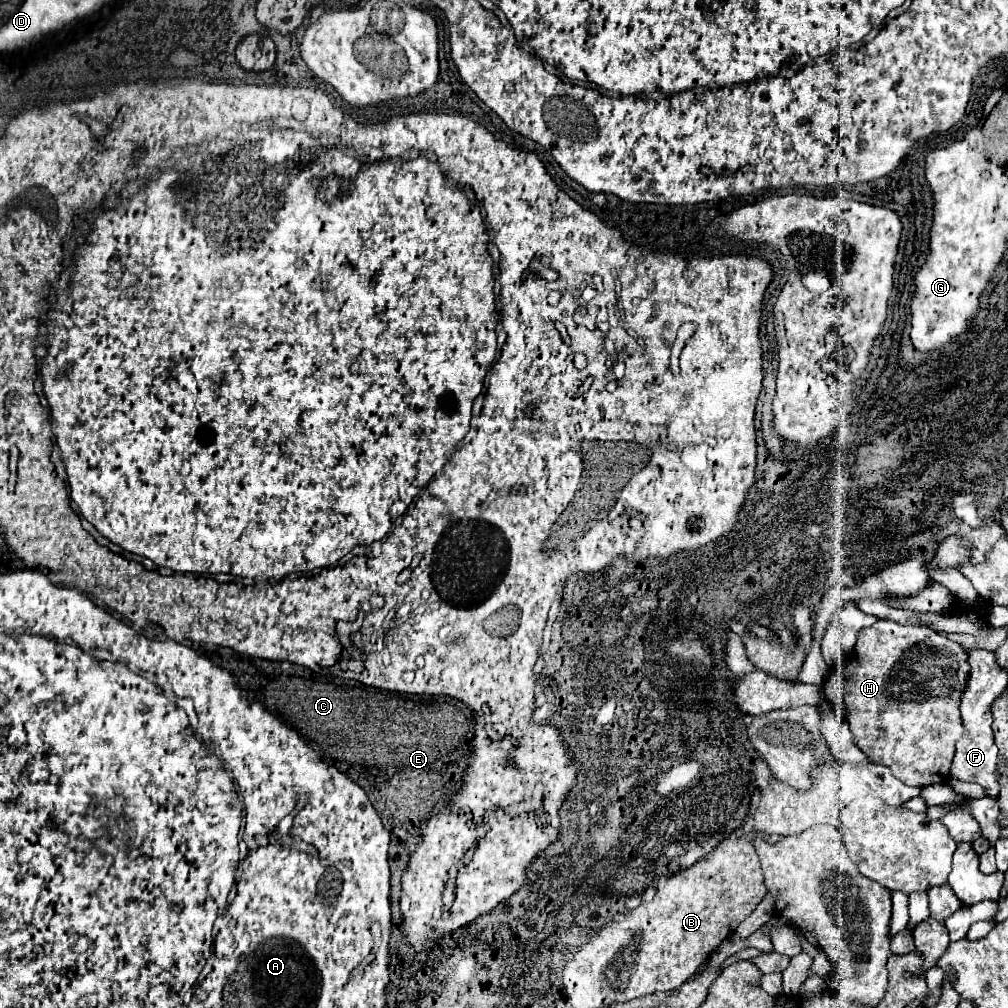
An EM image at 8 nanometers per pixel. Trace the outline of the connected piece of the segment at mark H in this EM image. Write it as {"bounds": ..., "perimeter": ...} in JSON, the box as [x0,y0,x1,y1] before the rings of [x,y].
{"bounds":[823,619,969,787],"perimeter":[[[881,619],[871,627],[865,627],[857,635],[853,659],[841,673],[831,673],[823,683],[823,695],[839,713],[843,711],[855,745],[869,757],[869,761],[887,765],[895,777],[911,787],[927,787],[945,783],[949,779],[951,757],[955,741],[961,737],[959,703],[961,693],[967,687],[969,663],[967,651],[955,641],[947,641],[929,627],[901,625],[889,619]]]}

